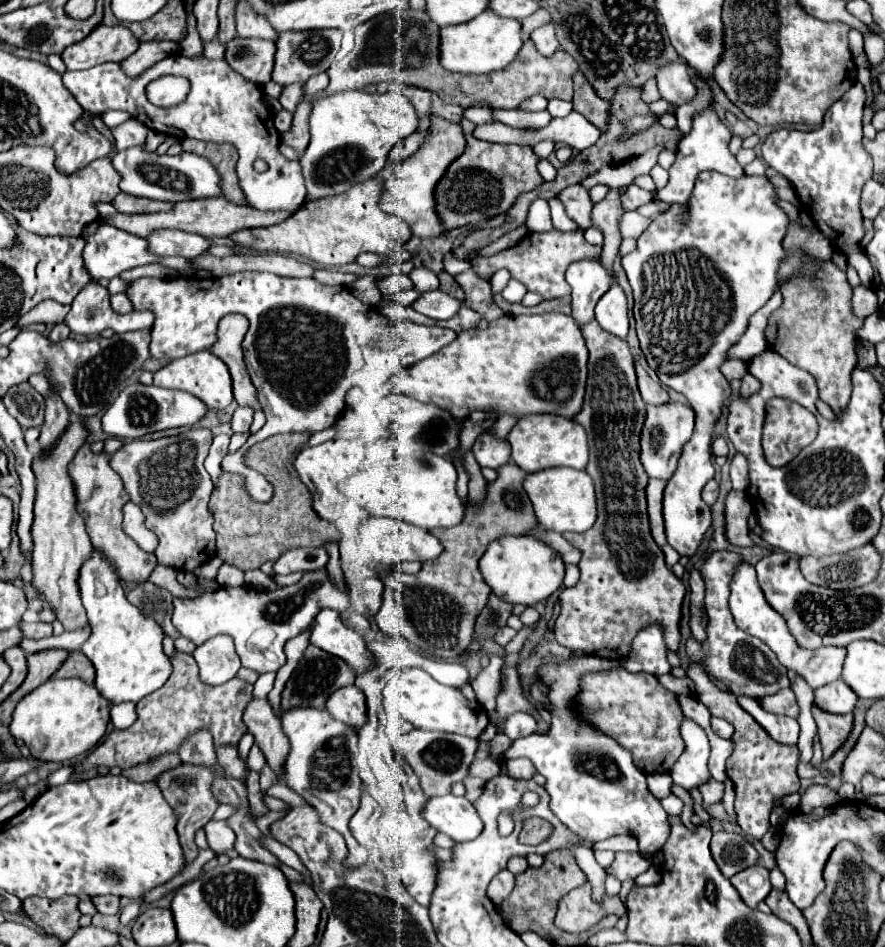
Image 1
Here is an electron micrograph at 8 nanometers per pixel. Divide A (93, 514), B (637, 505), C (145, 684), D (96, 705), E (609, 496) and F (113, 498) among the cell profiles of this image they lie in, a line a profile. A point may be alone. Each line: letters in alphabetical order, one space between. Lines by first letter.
A F
B E
C
D

